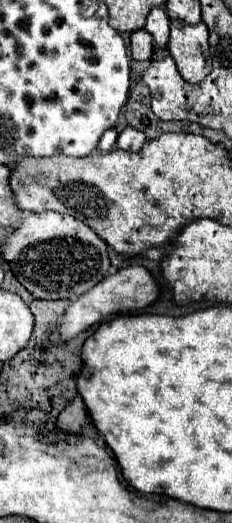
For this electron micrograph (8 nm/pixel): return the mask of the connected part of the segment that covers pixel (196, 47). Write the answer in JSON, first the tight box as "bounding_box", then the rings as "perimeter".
{"bounding_box":[165,20,211,82],"perimeter":[[[171,20],[171,36],[165,48],[187,82],[201,82],[211,70],[207,38],[209,32],[203,22],[191,26],[183,20]]]}

